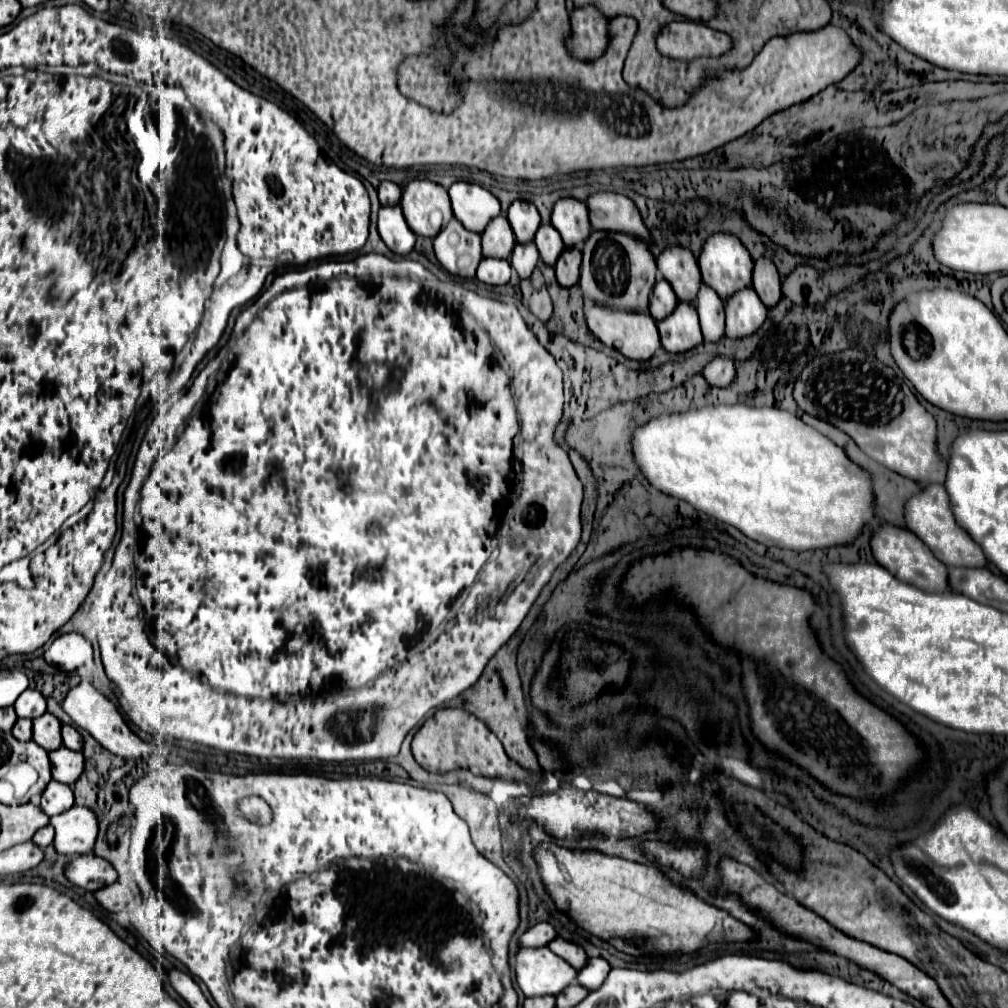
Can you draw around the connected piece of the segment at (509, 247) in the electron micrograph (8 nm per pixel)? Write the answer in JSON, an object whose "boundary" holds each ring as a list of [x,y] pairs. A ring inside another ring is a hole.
{"boundary":[[[503,214],[487,224],[487,228],[481,232],[481,240],[483,240],[483,256],[497,258],[509,258],[517,244],[509,220]]]}

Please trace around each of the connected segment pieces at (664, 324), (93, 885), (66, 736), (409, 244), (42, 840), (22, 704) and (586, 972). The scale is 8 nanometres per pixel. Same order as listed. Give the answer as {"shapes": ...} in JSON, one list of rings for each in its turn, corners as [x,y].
{"shapes":[[[[679,302],[669,318],[657,322],[657,328],[661,334],[663,348],[671,354],[689,352],[703,342],[697,310],[695,306],[685,302]]],[[[85,854],[73,858],[73,862],[67,866],[67,878],[89,892],[95,892],[103,886],[109,886],[117,882],[117,870],[103,858],[95,854]]],[[[63,726],[63,744],[71,750],[81,750],[81,734],[73,726]]],[[[381,206],[379,234],[387,248],[399,256],[409,254],[415,246],[415,234],[407,228],[401,206]]],[[[49,824],[49,826],[45,826],[45,828],[41,828],[41,830],[35,832],[33,842],[35,842],[37,846],[41,846],[41,848],[47,848],[47,846],[53,842],[53,836],[55,836],[55,832],[53,832],[53,826]]],[[[27,688],[13,704],[19,718],[39,718],[47,712],[47,700],[39,690]]],[[[589,958],[585,968],[577,974],[577,982],[581,986],[585,986],[587,990],[599,988],[605,982],[609,970],[611,970],[611,966],[609,966],[609,962],[605,958]]]]}

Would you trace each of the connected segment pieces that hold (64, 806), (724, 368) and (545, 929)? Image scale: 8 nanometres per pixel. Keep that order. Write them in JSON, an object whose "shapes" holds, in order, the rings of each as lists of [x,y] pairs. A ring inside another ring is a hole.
{"shapes":[[[[55,780],[49,782],[49,786],[45,788],[45,792],[41,796],[41,810],[47,816],[57,816],[57,814],[69,810],[73,804],[75,804],[73,790],[61,782],[55,782]]],[[[717,356],[713,362],[705,366],[703,376],[713,388],[727,388],[735,380],[735,364],[729,358]]],[[[547,922],[535,924],[521,936],[521,946],[523,948],[539,948],[539,946],[549,944],[555,936],[557,936],[557,932],[551,924],[547,924]]]]}

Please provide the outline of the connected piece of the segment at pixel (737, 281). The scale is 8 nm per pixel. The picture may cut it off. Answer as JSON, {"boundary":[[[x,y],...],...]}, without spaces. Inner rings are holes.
{"boundary":[[[713,234],[699,256],[703,282],[725,302],[725,296],[751,286],[753,260],[747,248],[731,234]]]}

